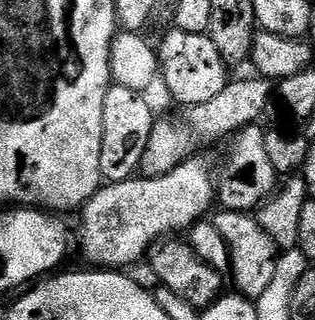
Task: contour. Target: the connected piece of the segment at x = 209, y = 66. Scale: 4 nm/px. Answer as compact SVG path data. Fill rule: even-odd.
M169 29L164 35L164 40L158 43L158 58L159 78L162 83L164 79L165 89L172 94L174 102L181 103L181 108L187 109L202 105L206 101L214 101L214 97L218 97L218 93L222 93L222 89L230 82L229 66L206 33L199 35Z

